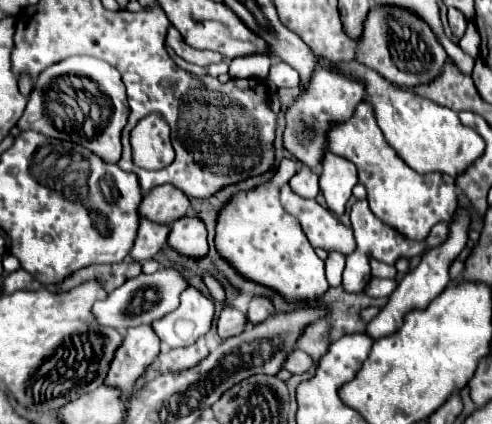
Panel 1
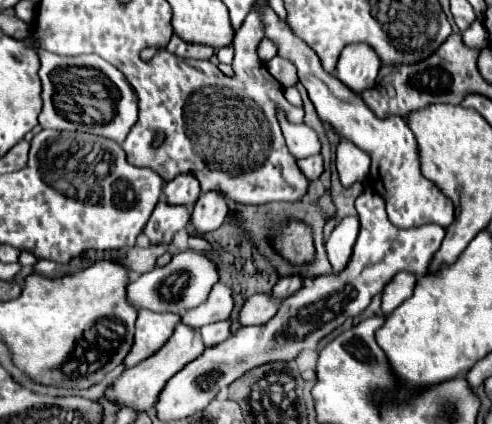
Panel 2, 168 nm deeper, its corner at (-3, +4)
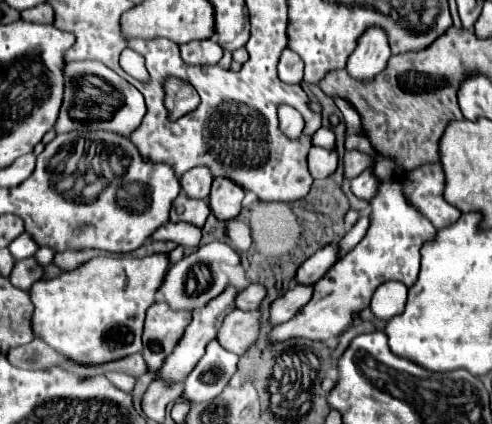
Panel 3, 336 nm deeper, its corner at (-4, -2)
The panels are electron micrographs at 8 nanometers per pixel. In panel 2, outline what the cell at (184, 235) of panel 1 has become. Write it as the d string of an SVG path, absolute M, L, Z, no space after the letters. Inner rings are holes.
M206 192L206 194L200 194L200 198L196 200L190 214L190 224L200 234L212 232L222 226L222 222L226 220L226 214L228 214L226 198L218 192Z

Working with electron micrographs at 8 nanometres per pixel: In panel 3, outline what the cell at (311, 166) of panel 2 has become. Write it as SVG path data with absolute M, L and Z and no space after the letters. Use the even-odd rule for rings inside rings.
M313 146L309 152L309 172L313 178L327 178L337 170L339 154L335 150L325 150Z

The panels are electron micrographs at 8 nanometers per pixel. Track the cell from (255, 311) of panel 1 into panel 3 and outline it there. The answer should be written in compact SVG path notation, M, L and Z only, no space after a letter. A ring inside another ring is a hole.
M327 244L319 252L315 252L307 262L303 262L297 270L297 282L303 284L315 284L335 262L339 260L339 248L337 244Z

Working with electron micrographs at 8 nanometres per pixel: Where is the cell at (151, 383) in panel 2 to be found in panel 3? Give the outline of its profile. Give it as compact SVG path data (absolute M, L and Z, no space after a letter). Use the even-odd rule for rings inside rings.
M227 286L225 292L221 292L217 298L213 298L213 302L209 302L209 306L203 306L201 310L193 310L193 322L187 326L187 330L185 330L181 342L177 344L177 348L173 350L173 354L157 370L157 378L165 378L165 380L171 380L171 382L179 382L179 380L185 380L189 376L189 372L193 370L193 366L205 354L205 346L211 340L217 338L217 330L221 328L221 322L225 320L225 314L231 314L235 310L235 296L237 294L239 294L239 290L235 286Z

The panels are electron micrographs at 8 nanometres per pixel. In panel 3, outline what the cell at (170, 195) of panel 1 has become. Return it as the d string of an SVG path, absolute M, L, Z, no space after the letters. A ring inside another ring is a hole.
M205 166L193 168L181 176L181 188L191 198L207 198L211 190L211 182L213 182L213 174L209 174Z

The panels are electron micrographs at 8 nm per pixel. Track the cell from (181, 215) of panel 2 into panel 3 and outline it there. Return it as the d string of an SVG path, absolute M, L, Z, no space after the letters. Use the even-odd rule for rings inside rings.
M179 194L173 202L173 208L171 208L171 222L183 220L183 222L191 222L195 226L203 226L209 214L211 214L209 202Z

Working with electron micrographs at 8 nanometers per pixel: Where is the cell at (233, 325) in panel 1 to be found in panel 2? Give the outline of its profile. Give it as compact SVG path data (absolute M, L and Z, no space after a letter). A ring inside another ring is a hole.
M254 294L244 300L238 314L238 322L240 326L256 326L256 324L264 324L274 314L276 314L274 300L268 294Z

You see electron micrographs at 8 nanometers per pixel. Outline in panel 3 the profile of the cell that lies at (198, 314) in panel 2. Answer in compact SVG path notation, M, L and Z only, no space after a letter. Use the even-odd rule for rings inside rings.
M249 284L243 292L239 292L237 308L239 310L255 310L261 306L265 296L267 296L267 288L263 284Z

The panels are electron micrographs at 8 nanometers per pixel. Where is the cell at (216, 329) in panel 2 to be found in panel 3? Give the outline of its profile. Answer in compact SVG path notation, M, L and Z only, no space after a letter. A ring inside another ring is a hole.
M233 310L225 318L225 322L217 334L217 340L229 352L243 356L257 342L259 330L261 330L261 312L259 310L255 310L255 312Z

